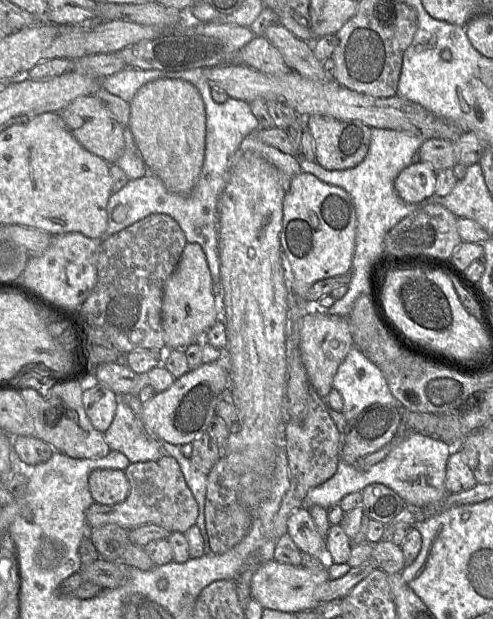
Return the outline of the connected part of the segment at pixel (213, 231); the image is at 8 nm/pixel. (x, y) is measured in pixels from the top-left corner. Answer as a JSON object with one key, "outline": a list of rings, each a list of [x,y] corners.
{"outline":[[[126,68],[101,79],[101,86],[109,93],[130,103],[143,85],[163,78],[185,80],[194,85],[202,97],[206,114],[206,138],[204,162],[199,178],[188,195],[179,195],[168,191],[162,181],[152,173],[136,180],[130,180],[118,192],[112,193],[110,196],[107,204],[108,225],[100,239],[104,241],[151,214],[169,215],[178,222],[188,243],[198,243],[202,247],[210,269],[215,295],[224,292],[220,274],[218,203],[227,184],[233,160],[241,142],[245,136],[256,132],[260,126],[250,109],[249,103],[231,97],[222,104],[214,102],[211,97],[212,88],[205,78],[205,68],[174,72]]]}

